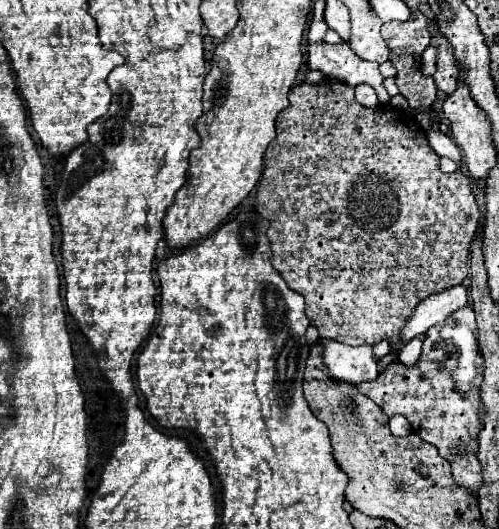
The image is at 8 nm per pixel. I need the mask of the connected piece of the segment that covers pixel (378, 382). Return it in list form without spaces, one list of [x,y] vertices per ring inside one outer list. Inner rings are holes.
[[[463,307],[451,313],[441,325],[425,333],[423,353],[411,367],[401,361],[389,363],[377,379],[365,381],[359,387],[363,395],[373,399],[389,417],[401,413],[409,419],[413,431],[427,443],[435,445],[453,467],[453,479],[459,487],[477,497],[481,489],[481,463],[473,449],[477,449],[477,435],[481,431],[481,381],[483,381],[483,355],[477,341],[475,313]]]

